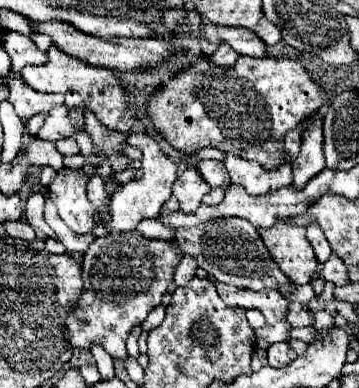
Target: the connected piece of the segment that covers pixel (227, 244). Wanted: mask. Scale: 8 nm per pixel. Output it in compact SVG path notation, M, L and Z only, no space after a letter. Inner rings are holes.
M216 218L194 228L178 228L174 238L180 244L182 252L194 256L198 266L218 282L250 290L262 290L262 284L264 288L294 286L294 282L288 282L288 278L284 278L284 274L276 270L276 262L272 262L272 256L268 254L258 230L242 218Z

